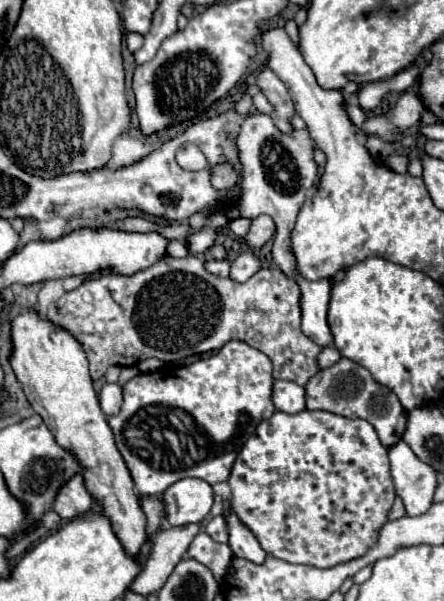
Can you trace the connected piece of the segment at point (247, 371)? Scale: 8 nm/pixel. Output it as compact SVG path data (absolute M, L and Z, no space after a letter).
M230 341L218 353L188 367L162 367L160 371L140 373L130 379L122 387L122 409L116 417L108 419L108 425L114 433L118 451L130 469L138 493L162 495L166 487L186 477L198 477L210 485L226 481L242 443L246 443L262 419L270 419L274 413L270 399L272 383L272 361L262 351L242 341Z

